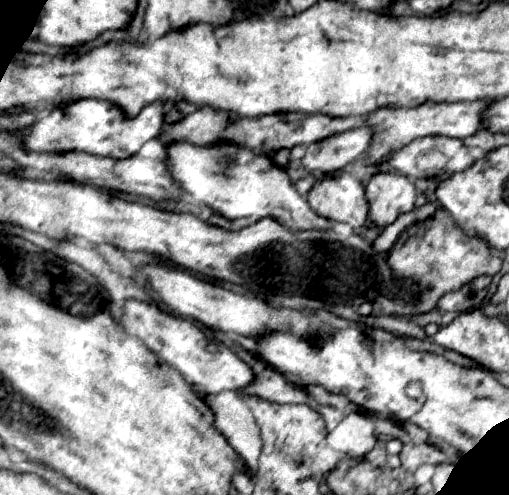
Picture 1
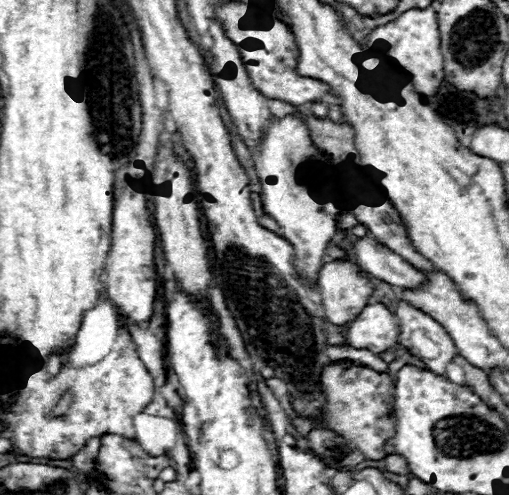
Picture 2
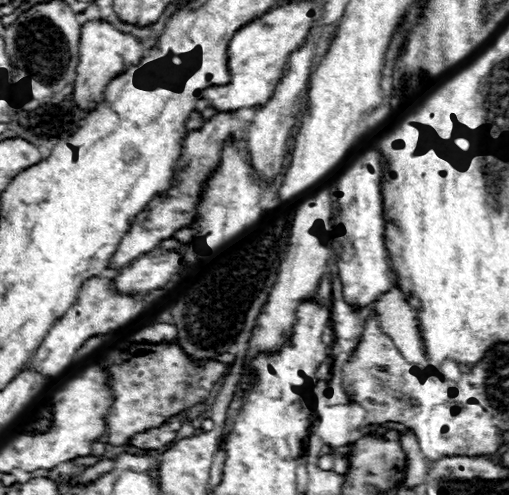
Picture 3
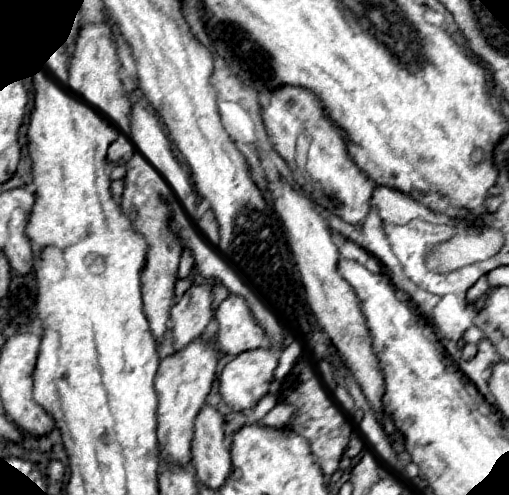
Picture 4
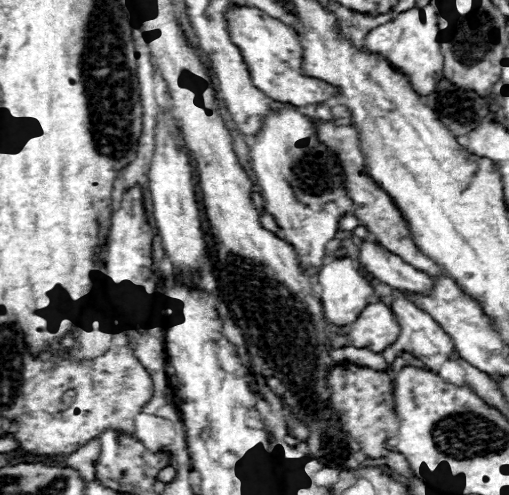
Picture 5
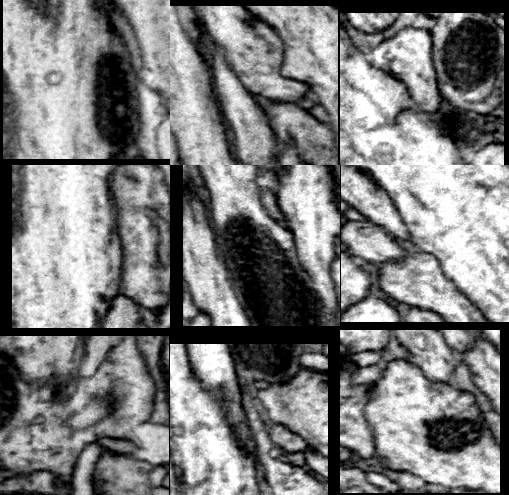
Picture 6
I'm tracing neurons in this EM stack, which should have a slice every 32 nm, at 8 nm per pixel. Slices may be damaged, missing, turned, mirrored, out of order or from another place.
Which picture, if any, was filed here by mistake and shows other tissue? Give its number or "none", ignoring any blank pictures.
none

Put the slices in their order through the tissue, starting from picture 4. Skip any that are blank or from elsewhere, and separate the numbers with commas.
4, 6, 3, 1, 2, 5

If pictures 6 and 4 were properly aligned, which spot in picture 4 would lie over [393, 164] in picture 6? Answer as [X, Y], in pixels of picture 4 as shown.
[95, 276]

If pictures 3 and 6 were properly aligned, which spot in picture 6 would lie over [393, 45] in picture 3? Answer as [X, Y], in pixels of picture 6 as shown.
[130, 26]

